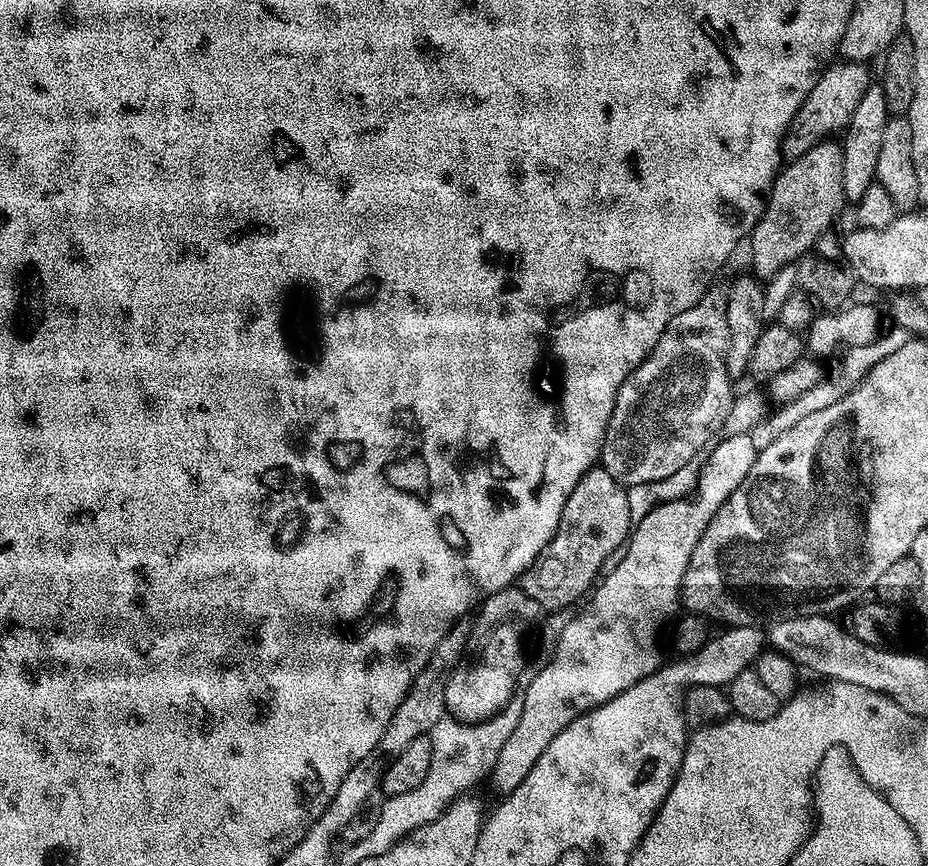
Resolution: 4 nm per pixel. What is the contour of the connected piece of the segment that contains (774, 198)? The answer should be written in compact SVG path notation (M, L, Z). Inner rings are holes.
M817 142L806 154L791 161L772 183L764 213L752 227L752 268L755 279L771 280L788 265L795 265L813 251L816 239L827 230L832 219L846 204L842 190L842 154L839 143Z

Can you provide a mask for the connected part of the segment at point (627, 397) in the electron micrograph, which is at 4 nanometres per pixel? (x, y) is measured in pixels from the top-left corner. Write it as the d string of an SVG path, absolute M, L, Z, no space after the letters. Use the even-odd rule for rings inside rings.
M716 286L697 304L690 306L690 310L682 310L682 314L668 323L652 353L632 371L632 375L626 378L618 390L618 398L604 435L604 445L600 447L599 463L610 474L610 478L619 484L631 486L669 478L670 474L697 459L699 452L703 453L713 437L723 429L734 399L734 381L728 375L726 359L730 338L730 326L726 322L727 305L725 289Z

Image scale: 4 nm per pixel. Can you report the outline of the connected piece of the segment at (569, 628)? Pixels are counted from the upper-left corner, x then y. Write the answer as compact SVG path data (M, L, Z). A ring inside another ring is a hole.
M751 435L717 439L707 453L708 461L703 461L694 497L657 506L631 529L626 547L615 561L616 569L608 577L605 575L591 589L590 599L587 601L589 604L572 621L569 619L560 631L551 660L536 673L533 680L527 681L523 689L522 718L518 718L518 726L514 726L506 746L502 746L502 754L498 754L496 767L490 773L490 780L496 783L500 794L513 792L518 790L518 786L522 786L522 778L526 778L534 762L542 758L542 750L546 750L546 746L550 746L550 742L554 742L554 738L558 738L558 734L562 734L562 730L566 730L566 726L570 726L574 718L630 690L630 686L634 686L661 667L660 631L663 630L668 615L675 610L676 604L678 608L680 588L684 585L684 575L690 566L694 546L698 546L716 511L723 506L726 498L730 498L730 494L734 494L734 490L738 490L742 478L746 478L746 474L750 474L750 466L754 466L758 444L752 439Z

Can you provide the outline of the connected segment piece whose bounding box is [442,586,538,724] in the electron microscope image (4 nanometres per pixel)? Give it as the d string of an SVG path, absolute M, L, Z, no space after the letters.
M519 586L503 588L501 592L486 597L479 605L472 633L468 636L468 649L460 665L453 670L448 685L442 688L444 706L451 719L462 724L483 724L508 705L518 688L516 679L521 679L526 667L524 639L537 623L536 612L538 605L534 598L530 598Z

